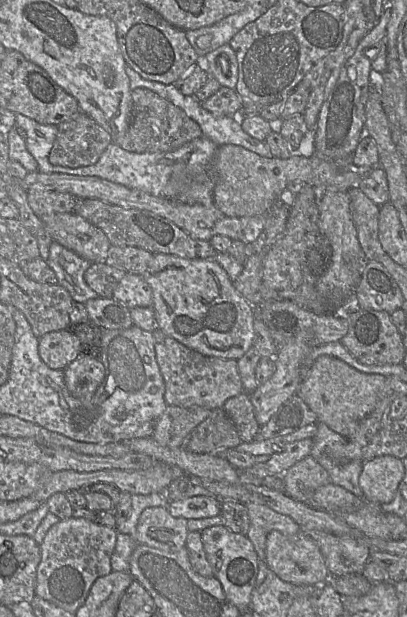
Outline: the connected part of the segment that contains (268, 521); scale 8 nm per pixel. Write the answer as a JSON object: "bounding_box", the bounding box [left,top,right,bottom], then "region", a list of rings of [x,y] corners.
{"bounding_box":[244,502,301,562],"region":[[[253,502],[244,505],[249,516],[246,537],[253,544],[260,562],[266,560],[266,537],[269,532],[276,530],[284,534],[295,534],[301,531],[301,526],[291,517],[282,515],[266,505]]]}

